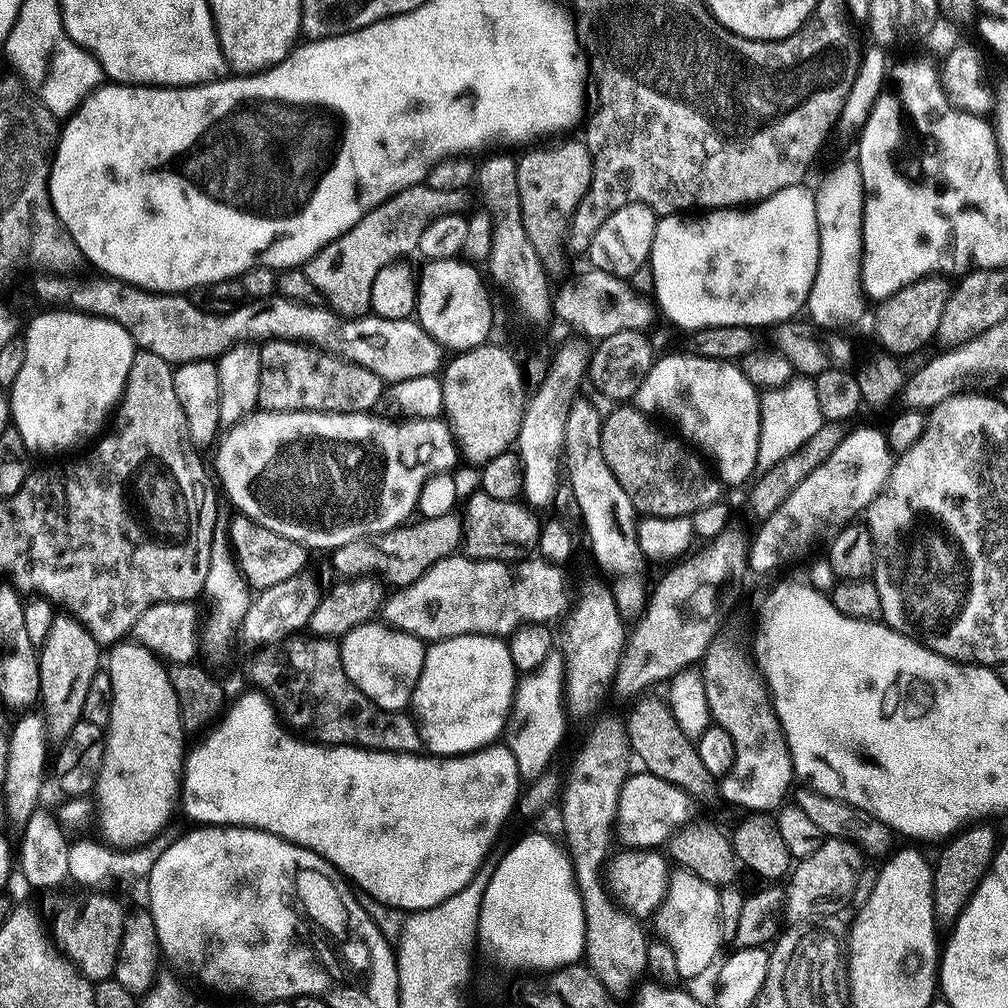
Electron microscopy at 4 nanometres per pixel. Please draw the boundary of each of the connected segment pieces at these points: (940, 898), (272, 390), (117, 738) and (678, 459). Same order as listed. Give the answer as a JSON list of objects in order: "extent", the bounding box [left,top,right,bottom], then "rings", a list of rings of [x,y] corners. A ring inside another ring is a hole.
[{"extent":[932,822,998,926],"rings":[[[976,822],[971,826],[961,827],[945,844],[948,845],[941,850],[940,857],[934,860],[932,897],[937,925],[951,926],[962,914],[982,878],[992,867],[992,857],[998,847],[998,835],[996,836],[995,830],[988,822]]]},{"extent":[256,338,386,412],"rings":[[[273,338],[265,340],[259,345],[260,349],[260,373],[258,374],[258,386],[256,387],[256,399],[261,409],[268,409],[270,411],[310,411],[310,412],[372,412],[375,409],[375,404],[379,402],[380,395],[385,395],[386,384],[385,381],[380,380],[370,370],[366,370],[362,366],[353,364],[351,359],[341,358],[339,355],[333,354],[331,351],[325,350],[319,346],[313,346],[307,342],[298,340],[280,340]]]},{"extent":[94,642,186,850],"rings":[[[116,642],[107,649],[106,652],[106,670],[110,674],[112,679],[112,695],[110,697],[110,703],[112,709],[110,710],[110,718],[108,719],[108,727],[106,729],[106,735],[104,738],[104,761],[100,767],[100,773],[96,779],[96,786],[94,789],[95,807],[100,807],[100,828],[104,831],[104,836],[109,845],[116,850],[131,850],[130,848],[136,848],[143,840],[152,840],[160,832],[160,827],[168,820],[168,811],[172,808],[172,799],[177,799],[178,789],[181,787],[181,768],[182,759],[186,754],[186,744],[184,748],[184,727],[186,727],[185,721],[182,719],[182,713],[180,711],[180,703],[178,698],[174,694],[174,686],[170,686],[170,678],[168,677],[168,671],[165,665],[162,663],[159,656],[155,652],[150,651],[148,647],[143,644],[137,644],[135,642]]]},{"extent":[601,406,721,516],"rings":[[[635,406],[613,408],[616,409],[609,416],[603,417],[601,426],[602,458],[637,513],[645,516],[691,516],[702,510],[702,506],[721,503],[721,481],[683,439],[667,436],[652,421],[649,413]]]}]

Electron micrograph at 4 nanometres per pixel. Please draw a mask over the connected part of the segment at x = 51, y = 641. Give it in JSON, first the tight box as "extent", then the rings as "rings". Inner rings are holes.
{"extent":[38,614,102,742],"rings":[[[71,614],[53,615],[48,623],[48,633],[42,637],[38,648],[40,662],[40,700],[48,725],[48,735],[53,741],[63,742],[82,719],[86,694],[90,694],[97,672],[102,668],[102,648],[92,634]]]}

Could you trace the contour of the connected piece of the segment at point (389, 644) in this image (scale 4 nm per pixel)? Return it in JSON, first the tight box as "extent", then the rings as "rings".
{"extent":[339,624,426,714],"rings":[[[364,624],[358,628],[352,628],[345,634],[344,640],[339,641],[344,676],[362,692],[371,704],[375,704],[385,713],[396,714],[391,712],[396,712],[399,708],[407,709],[412,703],[412,691],[416,689],[416,683],[424,669],[426,644],[416,636],[410,636],[391,627],[377,624]]]}

